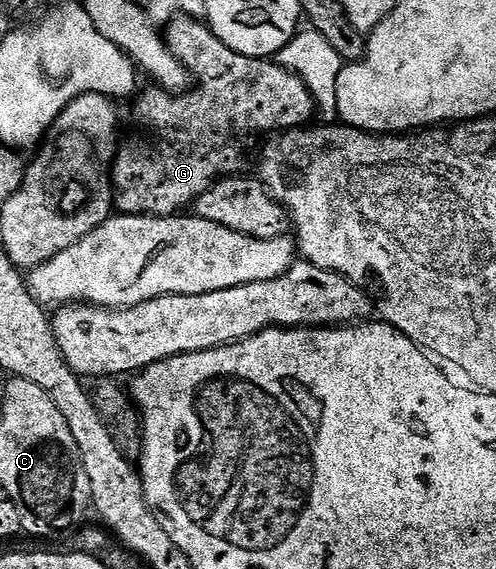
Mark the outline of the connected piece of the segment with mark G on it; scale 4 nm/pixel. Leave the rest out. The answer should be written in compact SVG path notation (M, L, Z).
M174 18L167 24L166 30L164 29L164 37L166 47L182 61L186 71L196 79L199 90L171 92L161 88L146 91L143 89L133 99L135 116L154 133L155 142L151 146L123 145L114 158L112 206L118 214L153 214L156 218L177 215L185 211L182 210L185 206L186 209L193 207L194 201L219 178L243 173L242 154L234 150L234 130L239 130L242 134L270 136L275 132L305 127L316 118L314 98L297 75L279 66L275 61L249 58L228 48L228 44L221 42L205 21Z

